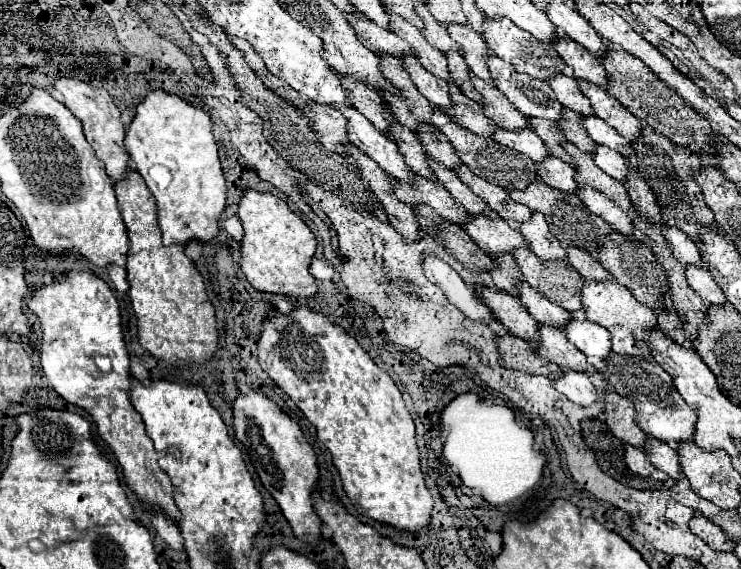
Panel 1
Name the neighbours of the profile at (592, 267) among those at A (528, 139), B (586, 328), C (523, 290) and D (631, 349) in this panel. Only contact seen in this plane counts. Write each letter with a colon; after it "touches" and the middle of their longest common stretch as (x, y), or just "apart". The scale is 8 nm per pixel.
A: apart
B: apart
C: apart
D: touches (597, 280)

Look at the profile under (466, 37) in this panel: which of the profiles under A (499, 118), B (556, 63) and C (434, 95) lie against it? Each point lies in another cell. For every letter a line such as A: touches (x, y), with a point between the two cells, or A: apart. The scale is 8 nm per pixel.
A: touches (481, 78)
B: touches (485, 42)
C: apart

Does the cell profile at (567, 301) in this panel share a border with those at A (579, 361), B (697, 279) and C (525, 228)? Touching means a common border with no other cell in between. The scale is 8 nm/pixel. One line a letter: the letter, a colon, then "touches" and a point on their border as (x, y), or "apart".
A: apart
B: apart
C: touches (543, 258)

